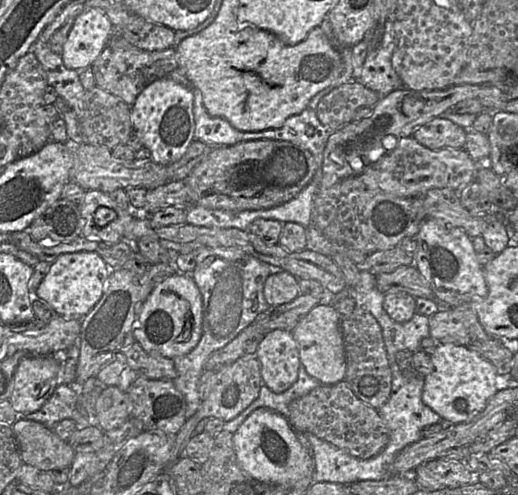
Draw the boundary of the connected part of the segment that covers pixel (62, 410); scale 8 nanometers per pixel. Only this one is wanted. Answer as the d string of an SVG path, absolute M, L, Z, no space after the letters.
M89 378L83 385L61 383L40 410L33 413L16 412L16 421L33 420L42 423L49 429L53 429L58 422L64 419L73 420L77 430L97 426L93 416L85 413L79 404L79 394L87 394L97 386L96 378Z

